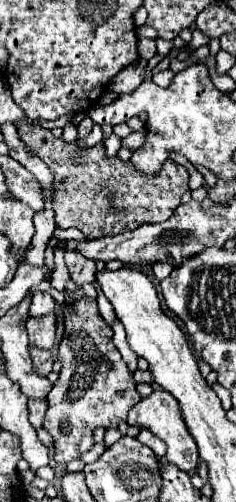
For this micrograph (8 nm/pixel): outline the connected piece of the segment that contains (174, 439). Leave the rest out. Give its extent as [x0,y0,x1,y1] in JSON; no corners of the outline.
[128,390,200,474]

